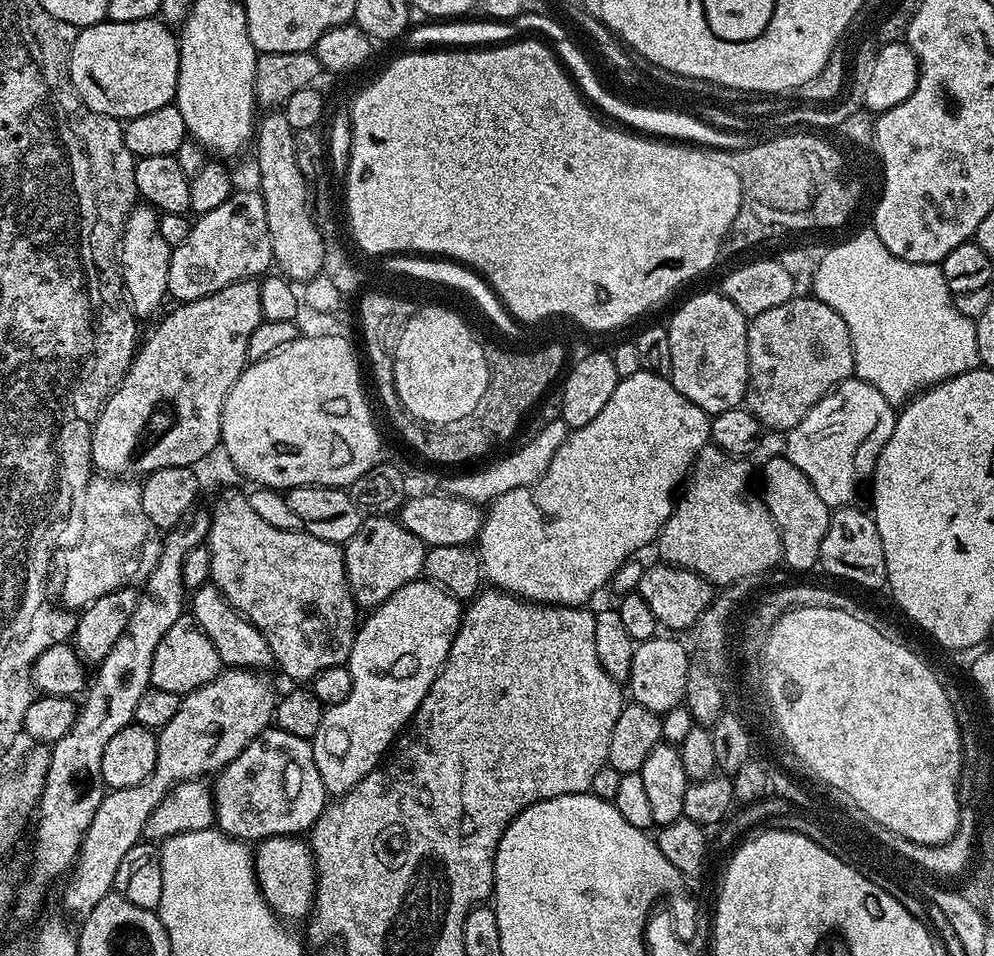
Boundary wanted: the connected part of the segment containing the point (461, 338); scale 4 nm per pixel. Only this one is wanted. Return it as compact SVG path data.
M448 308L413 311L398 338L392 361L394 386L405 412L425 426L459 424L488 393L489 353L484 353L467 322Z

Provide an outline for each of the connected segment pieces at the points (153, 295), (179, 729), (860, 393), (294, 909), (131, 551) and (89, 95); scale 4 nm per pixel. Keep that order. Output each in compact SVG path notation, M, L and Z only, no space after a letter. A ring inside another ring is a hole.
M137 203L132 213L126 218L118 245L118 267L120 278L124 282L126 299L132 315L137 318L152 316L160 308L160 303L168 296L168 275L172 247L162 238L160 229L161 213L151 204Z
M225 667L209 684L195 688L181 699L178 714L174 714L174 718L170 718L170 722L166 722L166 726L159 729L156 737L158 758L154 762L154 770L145 780L138 782L138 786L105 791L98 810L94 810L94 822L90 822L90 830L86 830L82 838L80 853L76 855L74 867L70 872L72 881L64 892L66 907L87 910L98 906L98 902L102 902L102 898L106 898L113 891L115 874L122 858L130 853L132 847L141 843L144 823L150 818L150 814L154 814L158 802L162 802L162 798L166 798L183 780L203 777L203 772L219 773L221 768L225 768L234 758L238 758L238 754L242 754L242 750L246 750L246 746L250 746L254 738L258 738L270 727L276 714L278 692L272 689L271 682L264 676L267 675L256 670Z
M855 378L843 380L812 407L810 414L806 414L806 418L802 418L798 426L788 429L788 441L782 448L783 455L787 456L790 462L794 462L794 466L798 466L798 470L802 470L806 478L810 478L810 486L818 490L818 498L822 498L822 502L826 502L829 509L853 507L857 503L856 495L859 494L860 487L863 484L865 487L866 481L876 468L878 454L882 454L890 434L894 434L897 415L894 405L886 402L886 398L882 398L882 394L874 390L874 386Z
M299 835L269 836L259 841L254 852L254 863L260 893L277 916L288 922L303 921L311 913L316 899L316 860L312 856L309 841Z
M96 474L78 493L68 519L59 529L54 552L54 572L60 575L59 603L68 610L83 610L93 604L102 594L116 592L119 588L143 585L158 562L162 532L146 518L142 510L140 484L132 478L113 478Z
M105 19L99 24L77 31L76 41L68 59L68 78L80 100L91 112L106 114L110 118L127 122L150 110L162 110L162 106L176 99L176 83L180 69L180 46L177 35L163 19L135 20L134 22L114 22Z

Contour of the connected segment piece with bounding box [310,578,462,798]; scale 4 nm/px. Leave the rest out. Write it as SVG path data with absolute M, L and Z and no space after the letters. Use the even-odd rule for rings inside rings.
M421 578L394 590L386 602L371 609L370 614L365 616L368 617L365 620L363 617L357 627L354 646L346 665L352 679L350 698L346 698L346 702L325 707L322 722L310 741L314 766L318 766L318 774L322 774L325 793L332 798L345 796L351 788L358 786L358 782L362 782L362 778L380 767L398 737L411 725L413 714L426 698L440 669L448 663L450 646L460 629L462 604L445 588Z

